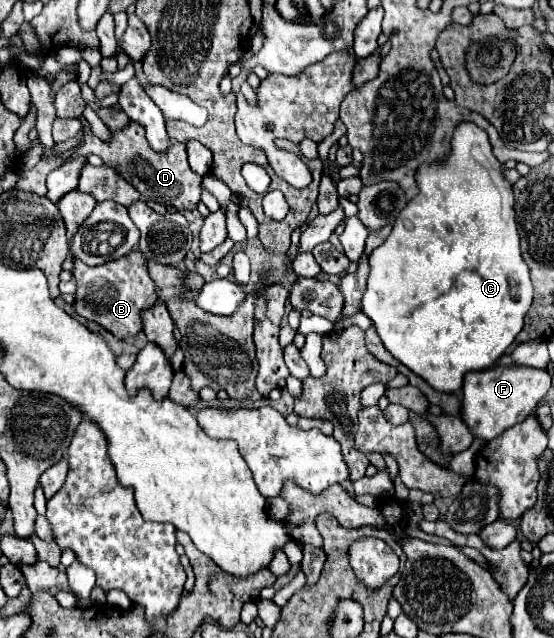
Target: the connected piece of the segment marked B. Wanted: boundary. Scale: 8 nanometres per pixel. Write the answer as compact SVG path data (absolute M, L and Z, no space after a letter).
M132 251L126 257L120 257L100 267L88 267L74 257L72 275L76 279L74 311L80 317L102 325L118 339L136 337L142 331L142 311L158 301L156 283L150 279L148 261L140 251Z

